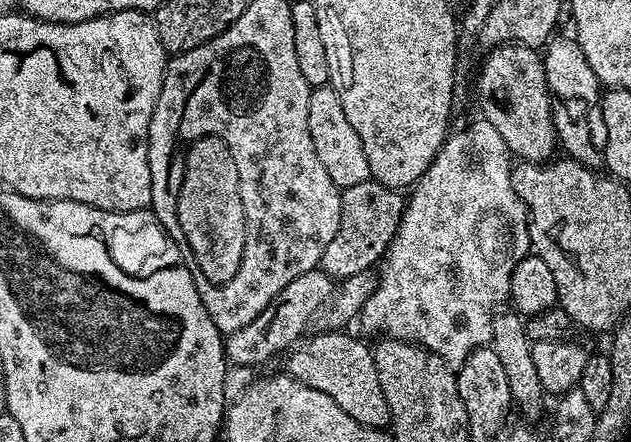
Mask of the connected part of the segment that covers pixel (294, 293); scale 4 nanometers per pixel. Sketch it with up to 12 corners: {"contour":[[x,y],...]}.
{"contour":[[304,272],[225,335],[231,367],[289,351],[333,298],[335,279]]}

